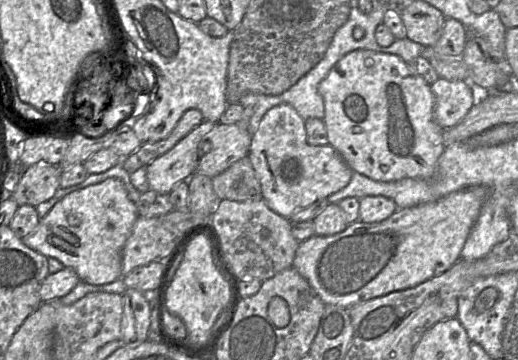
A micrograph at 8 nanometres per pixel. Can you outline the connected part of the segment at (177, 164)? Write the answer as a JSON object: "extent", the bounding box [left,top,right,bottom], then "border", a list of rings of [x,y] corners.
{"extent":[147,120,218,194],"border":[[[204,120],[172,149],[151,161],[147,165],[147,181],[150,190],[169,194],[177,183],[188,181],[196,173],[198,146],[216,124],[218,123]]]}

